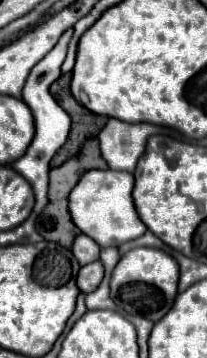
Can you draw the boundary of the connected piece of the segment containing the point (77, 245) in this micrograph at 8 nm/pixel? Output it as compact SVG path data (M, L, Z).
M77 235L71 245L71 251L73 251L73 257L79 261L79 265L87 265L87 263L93 263L99 259L101 249L91 237Z

